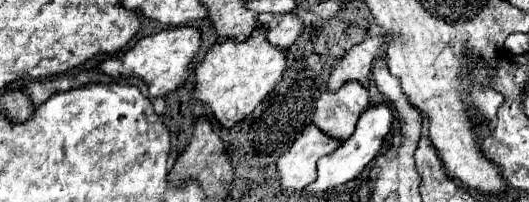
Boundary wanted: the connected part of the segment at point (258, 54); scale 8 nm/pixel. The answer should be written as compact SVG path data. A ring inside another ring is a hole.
M257 28L245 42L225 40L205 54L205 58L195 66L191 98L207 104L223 128L233 128L233 124L241 122L267 94L273 92L275 84L281 82L285 66L285 52L269 44L265 30Z

